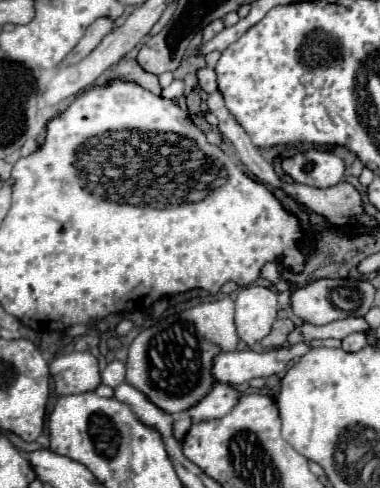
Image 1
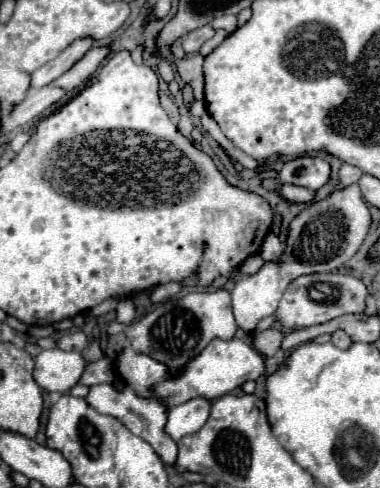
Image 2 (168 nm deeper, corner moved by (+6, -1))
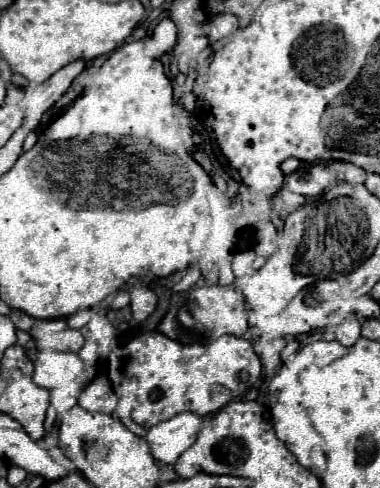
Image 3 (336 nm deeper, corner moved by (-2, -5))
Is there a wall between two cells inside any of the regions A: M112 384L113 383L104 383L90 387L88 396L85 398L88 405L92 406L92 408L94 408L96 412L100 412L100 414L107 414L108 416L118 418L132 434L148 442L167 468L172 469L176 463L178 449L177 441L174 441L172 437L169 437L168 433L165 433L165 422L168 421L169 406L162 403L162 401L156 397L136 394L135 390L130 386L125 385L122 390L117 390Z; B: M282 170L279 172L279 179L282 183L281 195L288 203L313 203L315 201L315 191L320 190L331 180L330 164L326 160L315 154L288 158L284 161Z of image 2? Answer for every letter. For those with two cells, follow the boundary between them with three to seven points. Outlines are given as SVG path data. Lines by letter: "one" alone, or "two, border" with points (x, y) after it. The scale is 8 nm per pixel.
A: one
B: two, border (282, 184), (292, 183), (308, 187), (314, 191)

